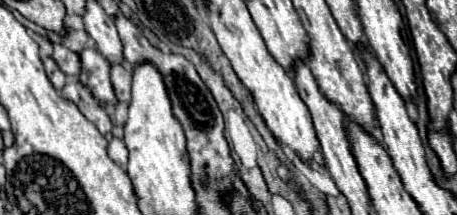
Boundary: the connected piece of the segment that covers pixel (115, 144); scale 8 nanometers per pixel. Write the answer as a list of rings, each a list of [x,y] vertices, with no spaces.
[[[113,138],[113,140],[109,142],[107,152],[109,152],[109,156],[111,156],[111,160],[113,160],[115,164],[119,164],[121,168],[125,168],[125,162],[127,162],[129,152],[125,150],[125,144],[123,144],[119,138]]]

